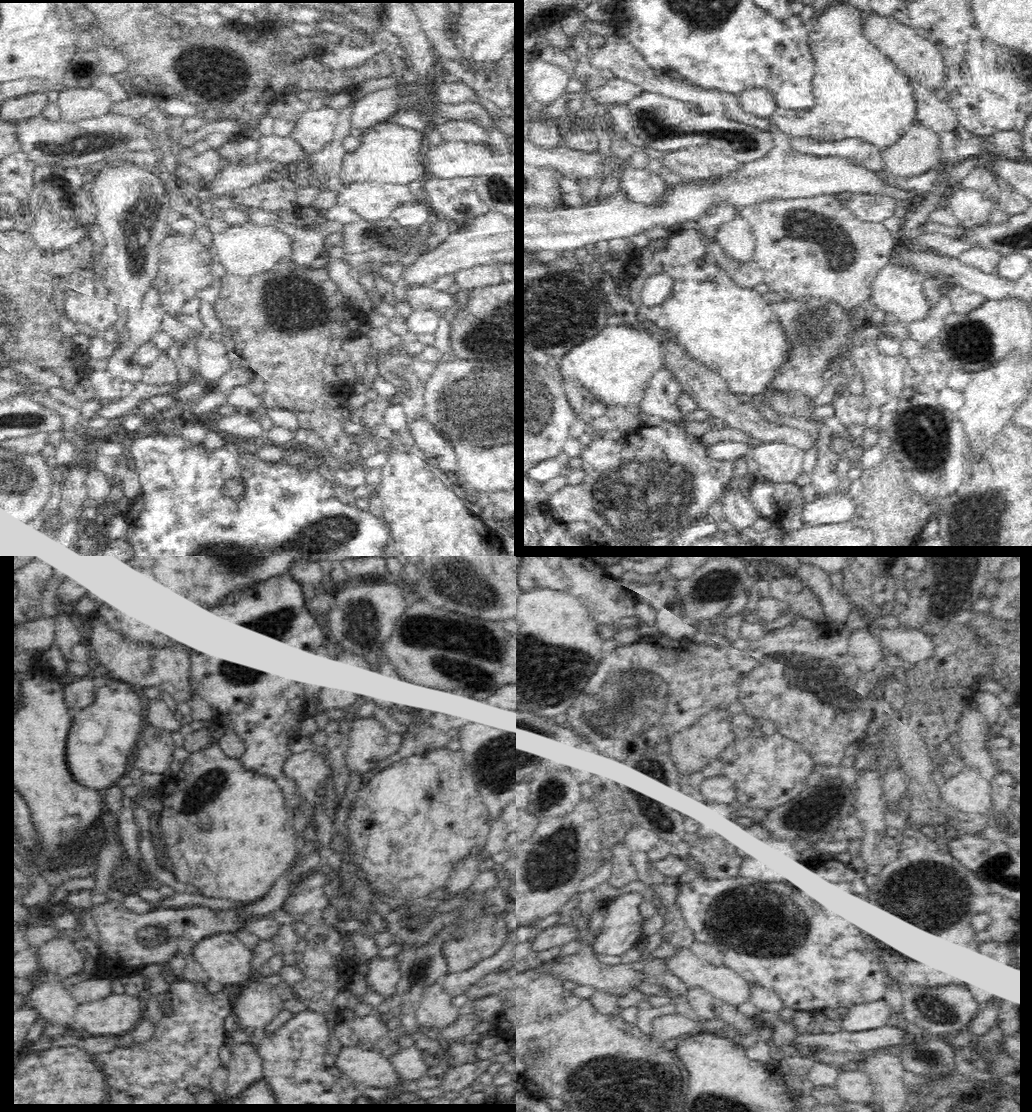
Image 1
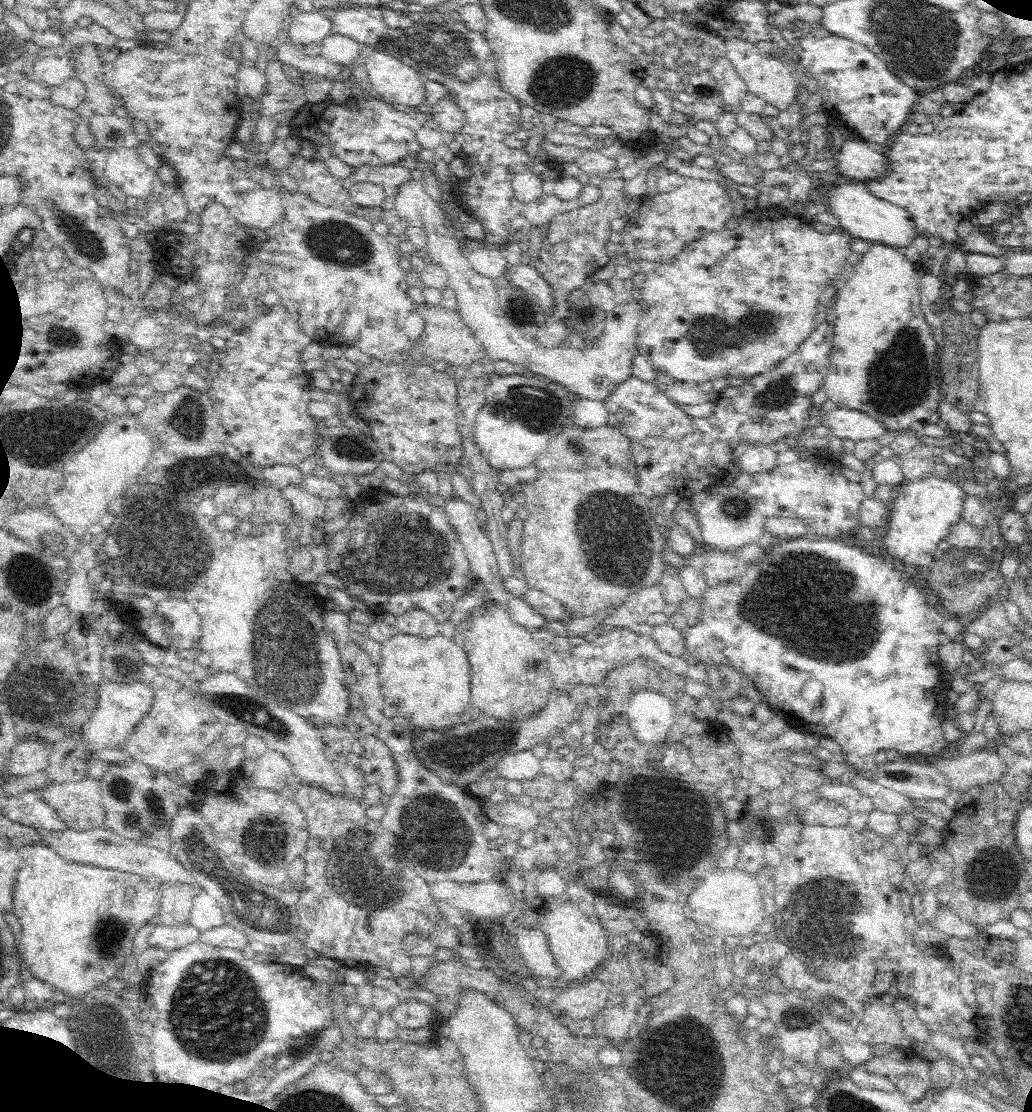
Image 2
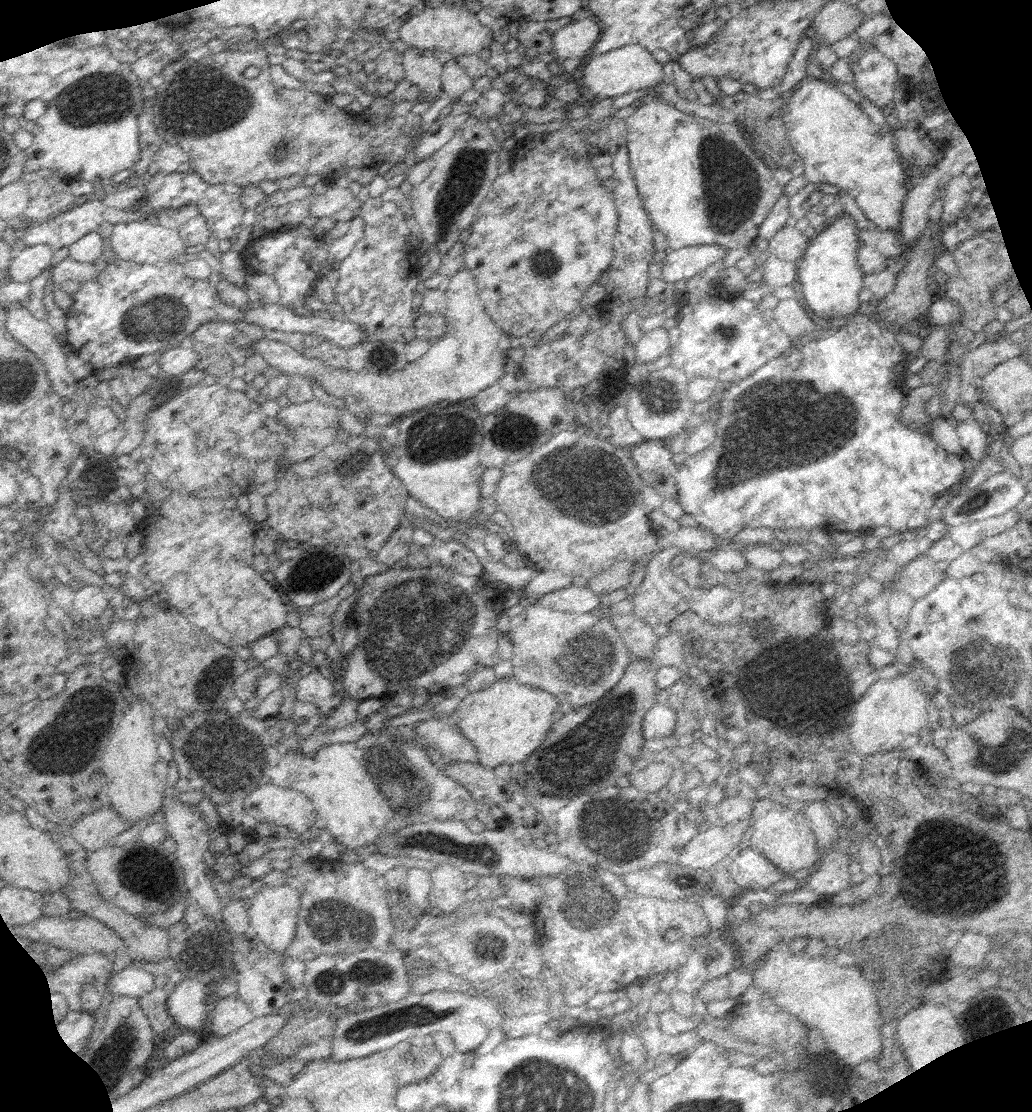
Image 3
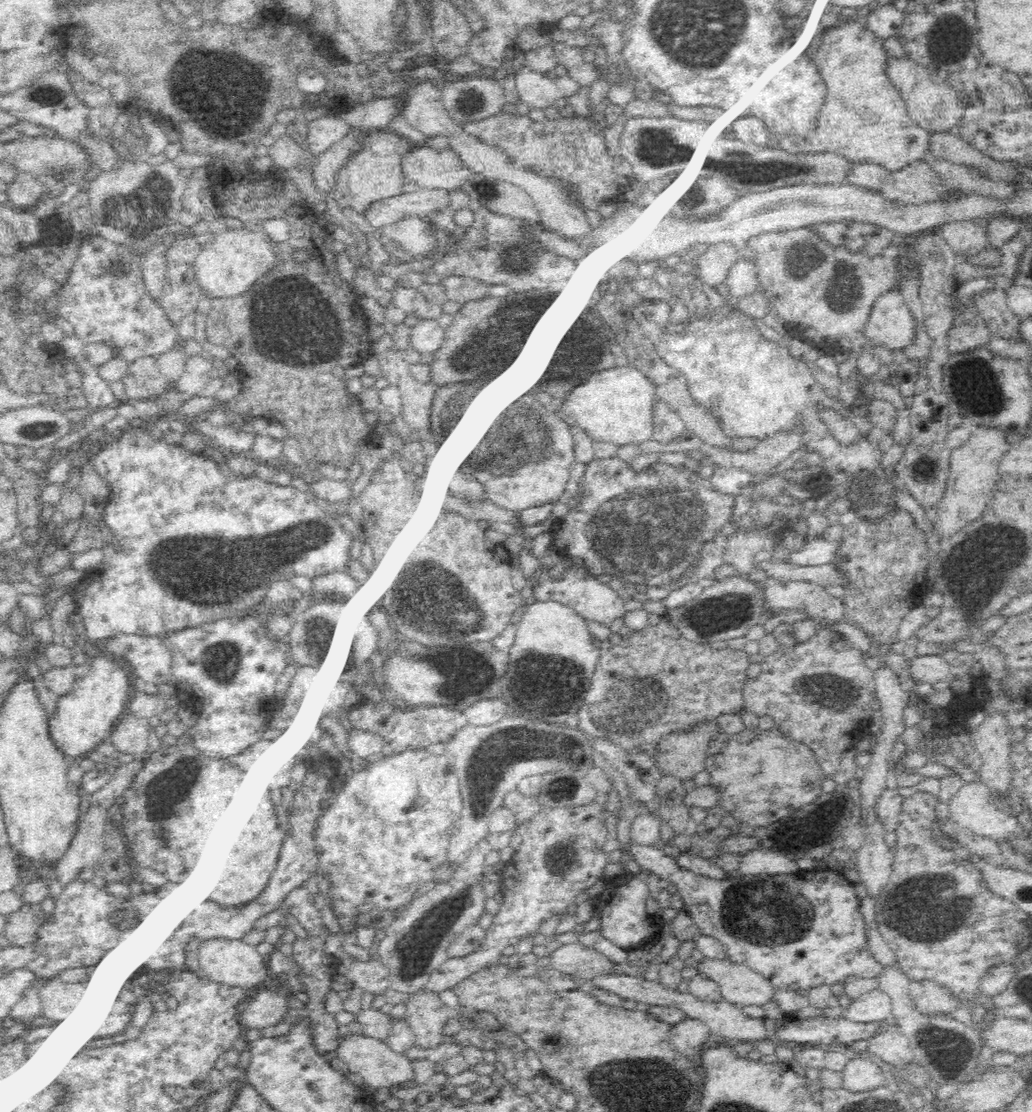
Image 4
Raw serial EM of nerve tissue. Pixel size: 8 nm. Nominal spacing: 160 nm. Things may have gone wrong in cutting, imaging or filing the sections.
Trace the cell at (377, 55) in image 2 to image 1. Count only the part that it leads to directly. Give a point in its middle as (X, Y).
(685, 967)

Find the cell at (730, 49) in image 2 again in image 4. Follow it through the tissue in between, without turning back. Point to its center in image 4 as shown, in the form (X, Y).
(381, 1068)

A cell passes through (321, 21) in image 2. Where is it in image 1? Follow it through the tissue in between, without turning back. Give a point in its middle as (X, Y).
(868, 1016)

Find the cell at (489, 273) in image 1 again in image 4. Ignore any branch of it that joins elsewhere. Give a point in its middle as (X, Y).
(464, 289)

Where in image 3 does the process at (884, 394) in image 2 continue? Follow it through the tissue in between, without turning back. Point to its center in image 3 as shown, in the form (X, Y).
(699, 181)

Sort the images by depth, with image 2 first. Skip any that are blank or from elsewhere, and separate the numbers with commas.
2, 3, 4, 1

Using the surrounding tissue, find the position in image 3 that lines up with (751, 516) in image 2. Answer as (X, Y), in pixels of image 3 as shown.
(682, 385)

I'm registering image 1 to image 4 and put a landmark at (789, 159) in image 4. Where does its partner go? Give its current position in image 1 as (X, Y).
(784, 134)

